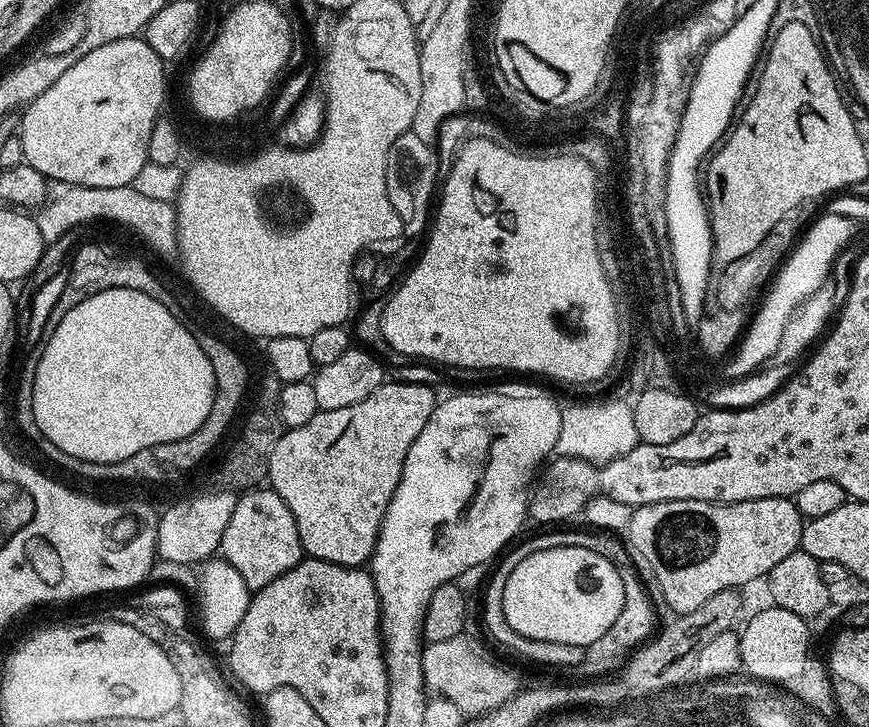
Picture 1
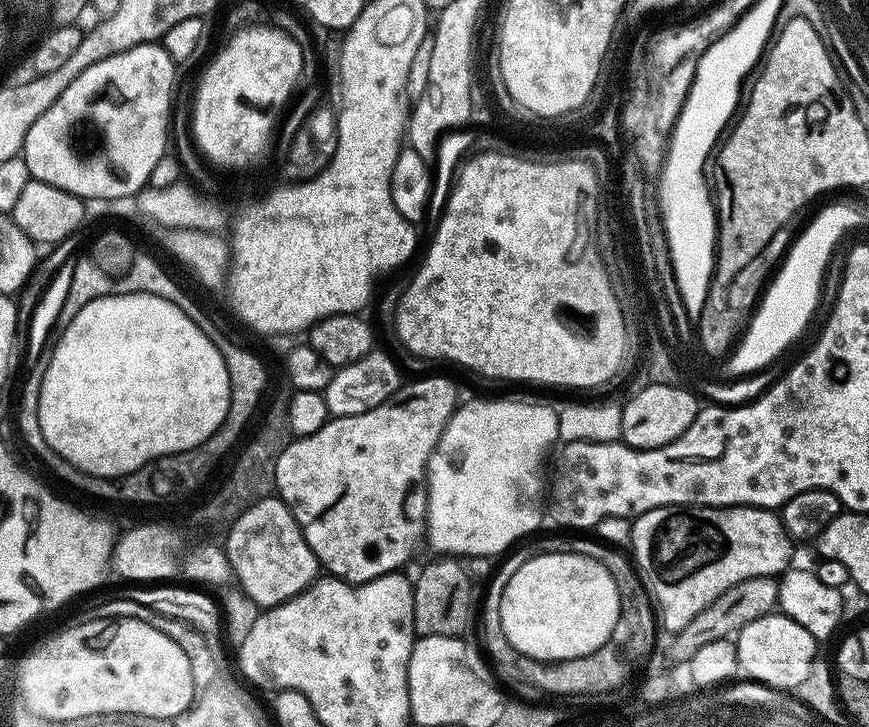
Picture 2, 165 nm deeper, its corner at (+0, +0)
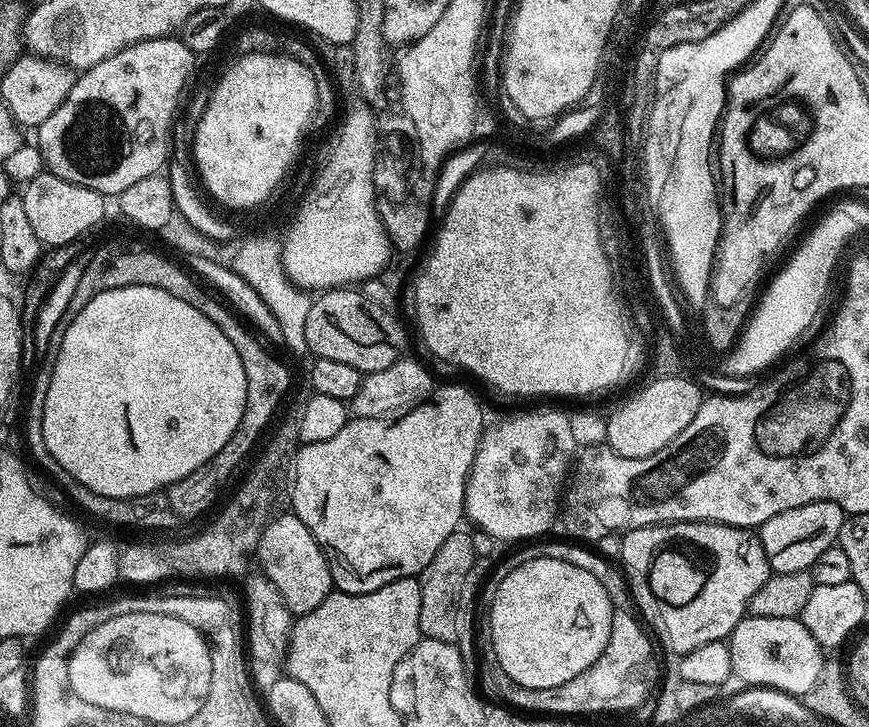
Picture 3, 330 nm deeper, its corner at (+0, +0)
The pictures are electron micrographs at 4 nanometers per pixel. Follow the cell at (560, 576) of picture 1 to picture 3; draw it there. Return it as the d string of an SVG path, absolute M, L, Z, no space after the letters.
M540 554L537 560L525 559L498 586L491 608L486 615L487 635L491 637L497 662L502 670L518 686L523 688L546 688L562 686L582 670L586 670L606 650L610 638L610 626L614 619L614 605L606 594L602 582L585 568L562 562Z

